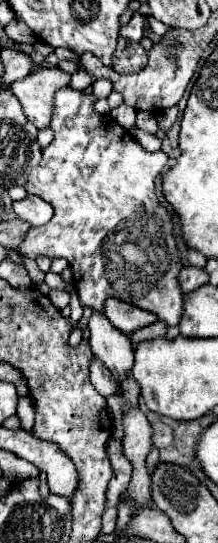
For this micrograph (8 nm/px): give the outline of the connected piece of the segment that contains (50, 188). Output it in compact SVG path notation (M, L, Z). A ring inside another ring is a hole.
M63 88L55 94L55 112L51 120L55 138L43 150L41 164L31 170L25 184L25 190L47 200L55 208L55 214L45 226L27 230L19 252L31 260L37 256L65 258L73 270L73 284L83 308L103 312L107 296L113 296L143 310L155 312L159 320L165 320L169 326L177 326L183 314L183 292L177 274L183 264L177 256L179 250L173 216L167 210L165 200L159 200L155 192L155 178L165 168L167 154L161 150L143 150L143 146L133 140L133 136L111 116L101 116L95 112L95 100L97 98L93 94L73 88Z

